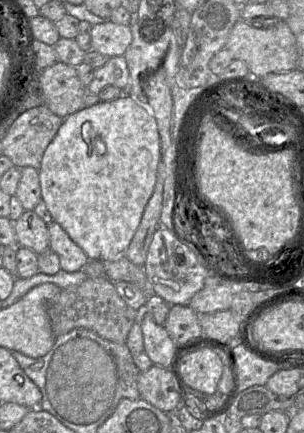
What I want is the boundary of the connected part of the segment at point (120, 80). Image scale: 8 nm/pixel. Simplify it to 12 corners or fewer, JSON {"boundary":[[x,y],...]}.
{"boundary":[[113,56],[95,69],[86,87],[98,94],[107,85],[127,90],[124,56]]}

